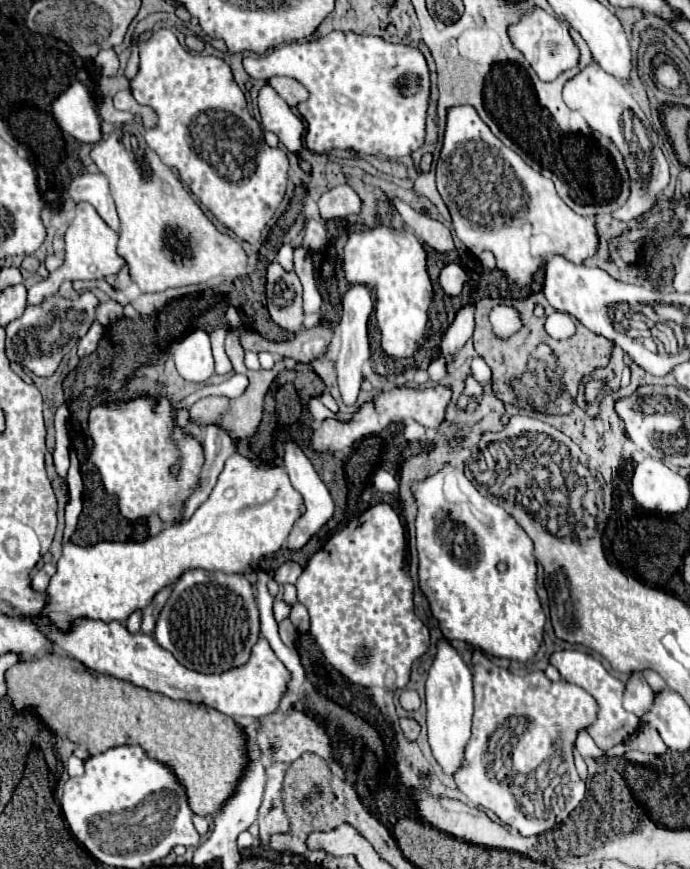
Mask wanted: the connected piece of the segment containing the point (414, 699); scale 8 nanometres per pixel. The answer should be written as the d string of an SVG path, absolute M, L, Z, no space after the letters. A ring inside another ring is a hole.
M414 690L402 691L399 697L400 705L407 712L412 712L418 709L421 705L421 699L418 693Z

